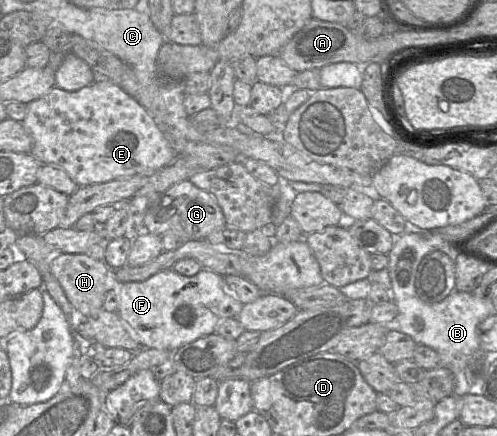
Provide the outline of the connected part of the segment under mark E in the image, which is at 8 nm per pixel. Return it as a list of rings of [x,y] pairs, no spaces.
[[[97,80],[90,86],[72,92],[54,86],[46,95],[27,104],[27,114],[22,123],[32,138],[32,149],[30,154],[32,154],[40,164],[56,165],[64,169],[78,187],[105,183],[131,176],[149,176],[170,164],[177,156],[169,141],[160,131],[146,109],[120,87],[108,80]]]

